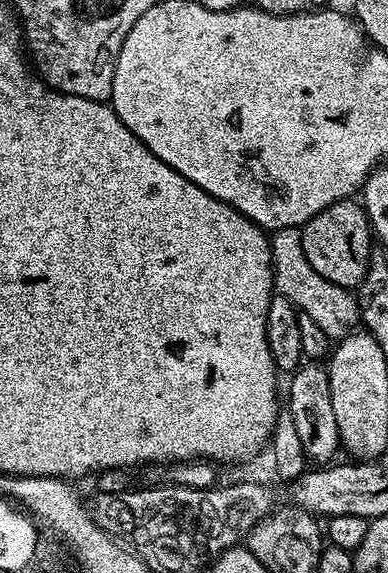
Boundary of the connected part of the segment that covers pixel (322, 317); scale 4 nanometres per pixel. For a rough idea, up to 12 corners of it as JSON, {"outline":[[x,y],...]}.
{"outline":[[301,227],[269,239],[273,289],[331,340],[354,333],[357,299],[307,261]]}

